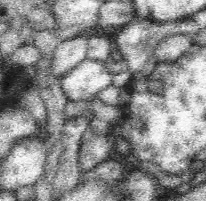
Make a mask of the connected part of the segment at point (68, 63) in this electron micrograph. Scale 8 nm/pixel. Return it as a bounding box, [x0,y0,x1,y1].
[49,35,88,79]

